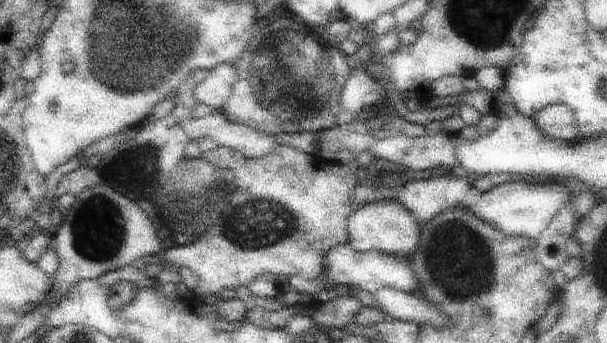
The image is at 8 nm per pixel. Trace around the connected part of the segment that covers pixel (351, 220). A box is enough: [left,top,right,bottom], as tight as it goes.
[348,199,418,257]

